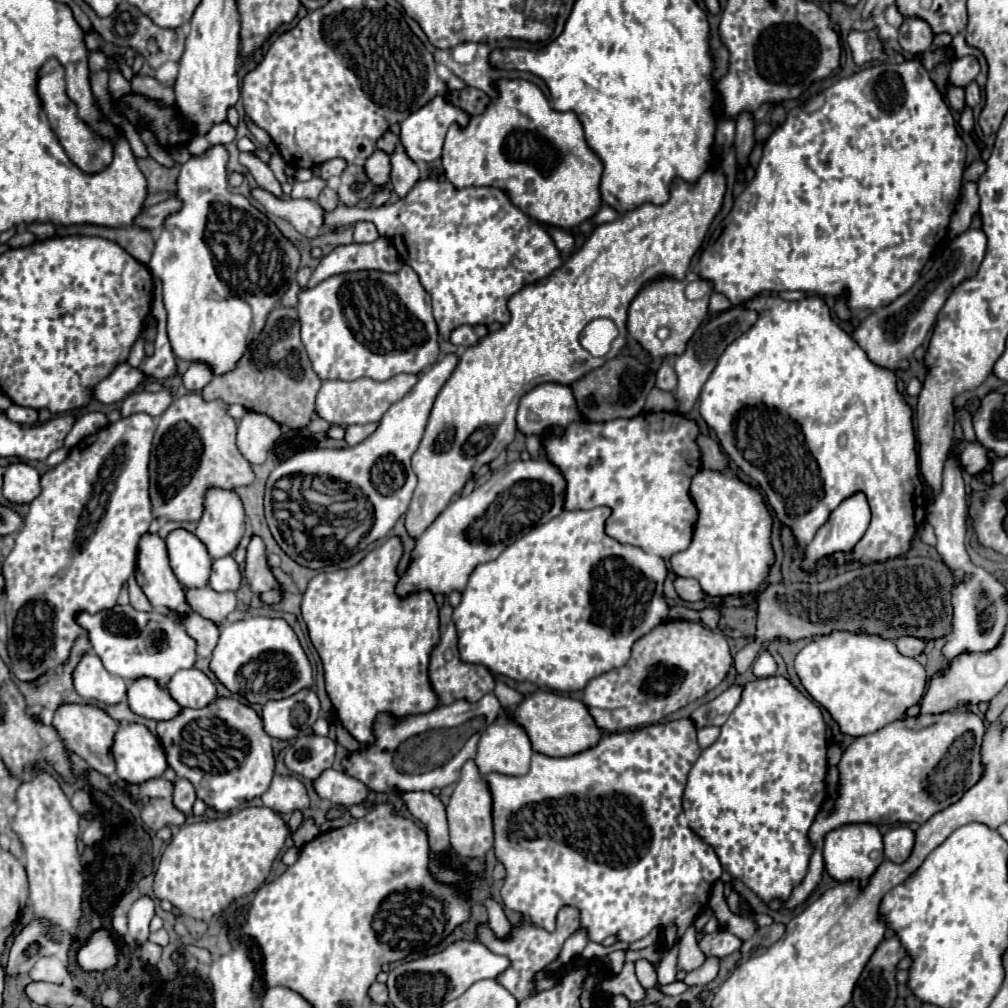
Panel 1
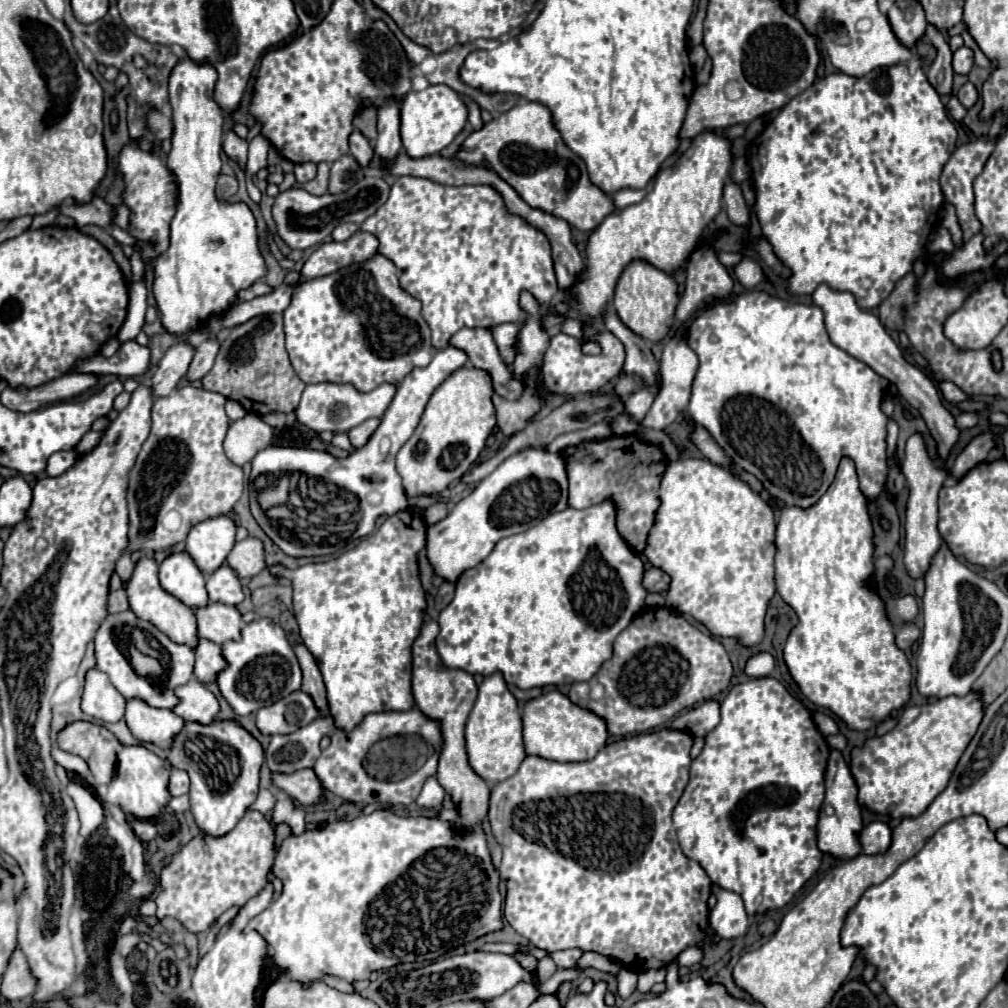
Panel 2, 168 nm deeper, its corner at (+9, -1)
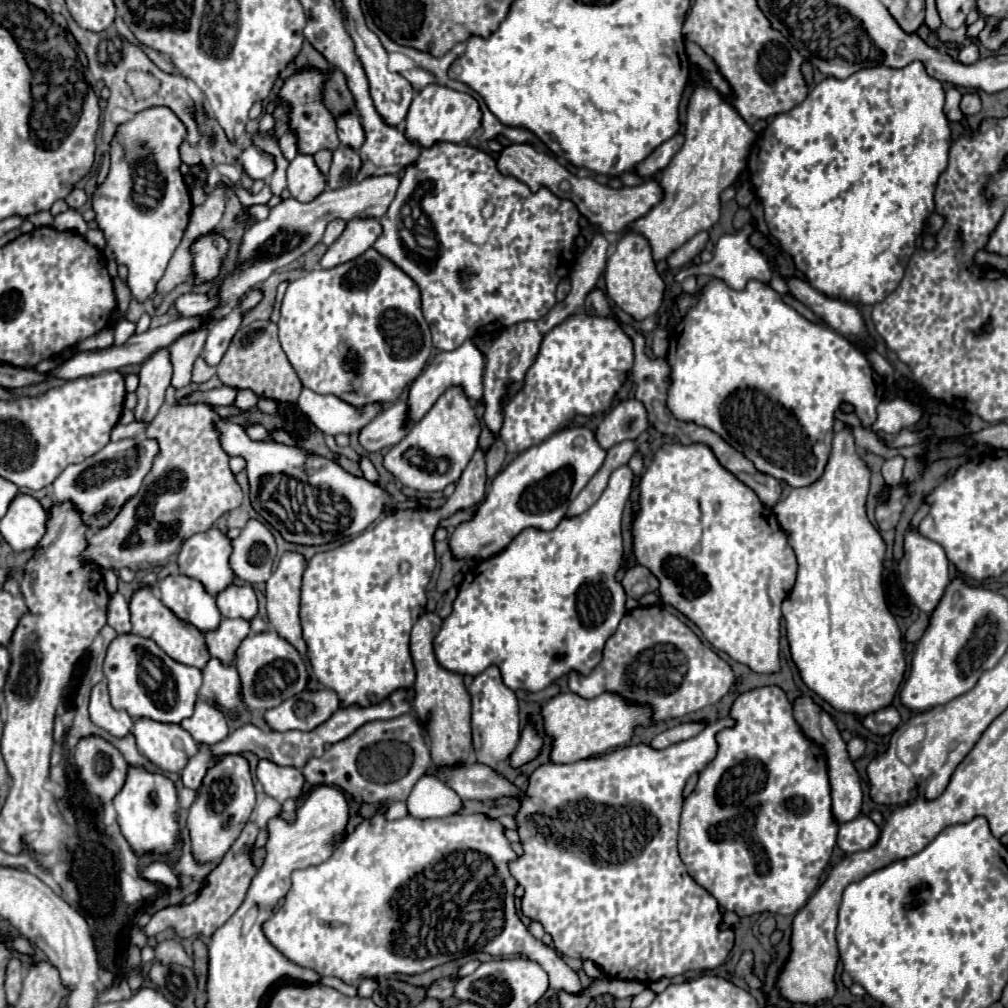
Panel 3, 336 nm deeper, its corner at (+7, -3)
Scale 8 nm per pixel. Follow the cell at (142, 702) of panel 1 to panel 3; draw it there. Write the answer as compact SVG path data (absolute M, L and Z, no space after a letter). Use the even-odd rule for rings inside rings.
M137 719L133 725L133 735L141 755L165 773L181 773L185 763L199 751L193 737L181 725Z

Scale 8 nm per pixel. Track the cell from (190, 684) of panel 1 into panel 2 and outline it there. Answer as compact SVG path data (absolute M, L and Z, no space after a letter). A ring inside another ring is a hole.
M195 677L187 685L175 689L175 697L179 697L179 705L175 705L173 711L185 721L211 723L217 717L217 697Z

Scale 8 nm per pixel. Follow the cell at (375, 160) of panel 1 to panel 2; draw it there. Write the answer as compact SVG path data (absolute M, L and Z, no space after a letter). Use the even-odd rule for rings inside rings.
M353 131L351 137L349 137L349 147L351 147L351 155L359 161L359 165L367 167L367 161L371 161L371 157L375 155L373 153L373 147L371 143L359 133L359 131Z

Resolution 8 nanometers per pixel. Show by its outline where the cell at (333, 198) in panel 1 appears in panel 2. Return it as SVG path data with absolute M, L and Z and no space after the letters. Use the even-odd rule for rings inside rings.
M319 163L317 165L317 177L313 181L309 181L307 185L301 185L303 189L307 189L311 195L323 195L327 193L327 183L329 183L329 165L327 163Z

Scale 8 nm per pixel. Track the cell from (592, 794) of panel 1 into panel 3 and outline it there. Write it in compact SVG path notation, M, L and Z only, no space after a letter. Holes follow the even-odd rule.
M731 717L719 719L717 723L707 725L699 735L695 735L687 741L675 743L675 745L661 749L661 751L653 749L649 745L631 745L631 747L623 747L623 749L617 749L617 751L601 755L601 757L593 757L593 759L569 763L569 765L549 763L549 765L541 765L539 769L535 769L535 773L529 779L527 797L521 801L521 809L517 813L519 837L521 837L521 845L525 849L525 855L511 863L511 875L525 889L525 895L521 899L523 913L529 919L541 921L545 931L551 933L555 949L559 953L569 955L569 957L577 957L577 959L579 957L591 959L611 979L631 979L631 981L641 981L641 983L653 983L653 981L659 981L663 977L683 975L685 971L691 971L691 969L715 969L725 961L725 957L733 949L735 931L729 927L721 929L723 915L719 911L717 901L689 877L689 873L687 873L687 869L685 869L685 865L677 853L677 829L679 829L679 815L681 815L681 805L683 805L681 793L683 793L687 779L693 773L701 773L715 759L715 755L717 755L715 735L719 731L723 731L725 727L733 727L733 723L735 721Z

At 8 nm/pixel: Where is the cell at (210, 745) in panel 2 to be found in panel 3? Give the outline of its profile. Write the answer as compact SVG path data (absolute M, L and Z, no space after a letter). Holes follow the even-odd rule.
M227 755L217 759L217 765L211 767L203 779L203 785L193 801L187 817L191 851L197 863L217 863L223 859L227 849L235 843L241 829L249 821L249 815L255 807L255 789L249 771L249 763L241 755Z

